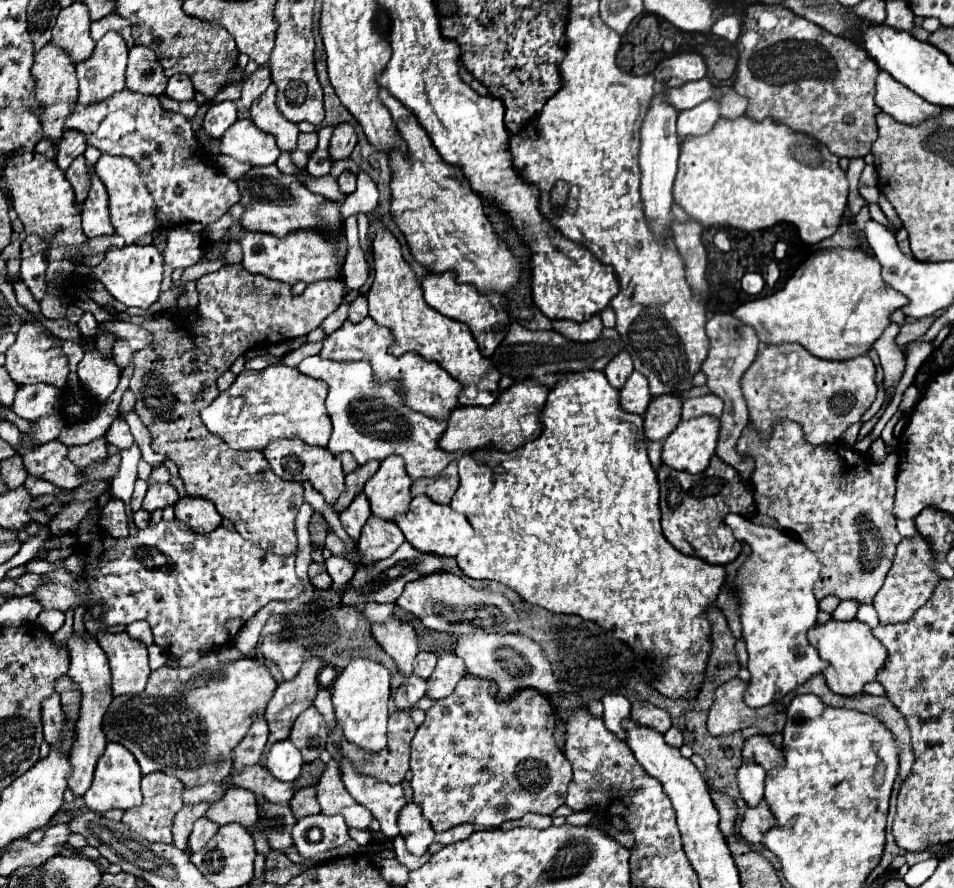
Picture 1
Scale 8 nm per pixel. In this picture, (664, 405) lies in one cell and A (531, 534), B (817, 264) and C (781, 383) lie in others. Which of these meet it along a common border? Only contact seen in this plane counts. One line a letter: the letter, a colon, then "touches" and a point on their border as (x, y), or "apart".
A: touches (643, 428)
B: apart
C: apart

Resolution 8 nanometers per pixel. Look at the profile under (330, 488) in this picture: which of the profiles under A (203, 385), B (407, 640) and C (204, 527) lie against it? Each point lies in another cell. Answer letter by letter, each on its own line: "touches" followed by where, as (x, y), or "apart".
A: touches (275, 473)
B: apart
C: apart

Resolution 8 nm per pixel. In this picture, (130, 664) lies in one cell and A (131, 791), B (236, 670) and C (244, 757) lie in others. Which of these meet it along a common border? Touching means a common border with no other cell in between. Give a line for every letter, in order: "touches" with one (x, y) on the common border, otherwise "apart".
A: apart
B: touches (140, 691)
C: apart

